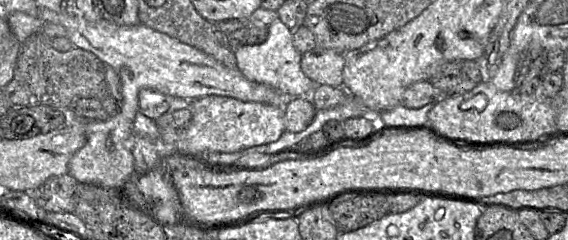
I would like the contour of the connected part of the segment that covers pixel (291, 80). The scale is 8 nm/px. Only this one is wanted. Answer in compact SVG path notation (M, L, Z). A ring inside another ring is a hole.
M279 17L268 26L269 35L265 42L258 45L243 45L235 50L236 67L250 81L267 84L292 97L309 97L315 83L301 69L302 54L293 45L293 31Z

